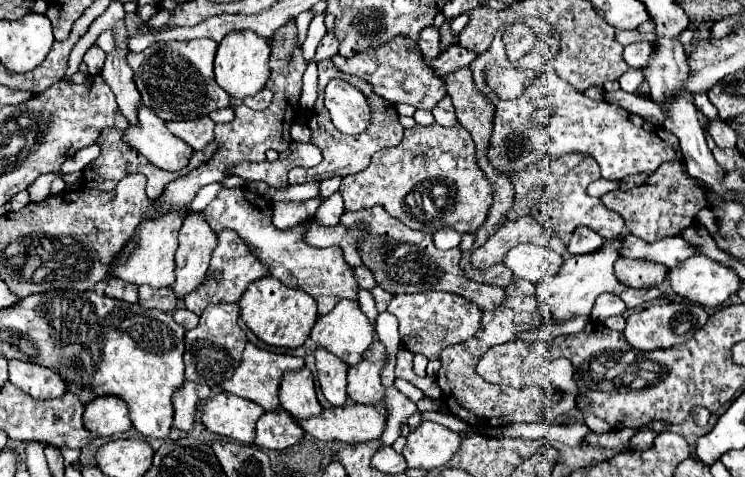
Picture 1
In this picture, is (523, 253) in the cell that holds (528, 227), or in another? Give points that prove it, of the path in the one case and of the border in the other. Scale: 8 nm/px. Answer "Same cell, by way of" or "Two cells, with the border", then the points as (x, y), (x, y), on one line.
Two cells, with the border (503, 262), (506, 254), (521, 243), (545, 246), (561, 254), (565, 259)

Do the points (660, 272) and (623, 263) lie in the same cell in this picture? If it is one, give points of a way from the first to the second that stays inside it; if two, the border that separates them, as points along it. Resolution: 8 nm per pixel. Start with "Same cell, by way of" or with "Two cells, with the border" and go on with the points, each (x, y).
Same cell, by way of (640, 270)

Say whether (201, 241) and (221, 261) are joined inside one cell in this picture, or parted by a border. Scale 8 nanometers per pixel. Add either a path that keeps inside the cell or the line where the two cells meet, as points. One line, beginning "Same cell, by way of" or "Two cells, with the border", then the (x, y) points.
Two cells, with the border (183, 299), (185, 295), (199, 288), (200, 284), (203, 284), (210, 267), (212, 254), (217, 246), (217, 233)

